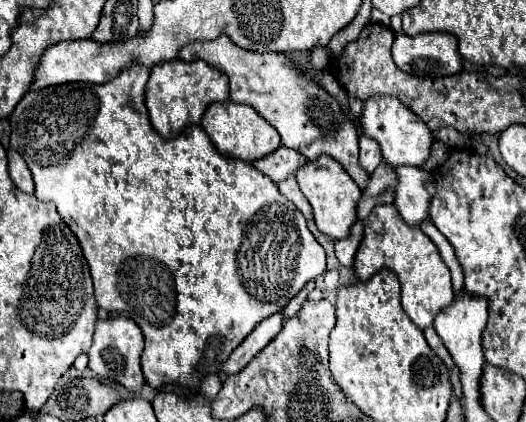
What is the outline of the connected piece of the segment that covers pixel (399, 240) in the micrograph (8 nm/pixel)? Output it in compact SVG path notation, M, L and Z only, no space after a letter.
M394 204L374 206L370 216L364 220L364 238L354 260L354 270L362 282L382 268L396 272L402 286L402 306L410 320L422 330L432 326L436 314L454 300L450 270L436 244L418 226L408 226Z

